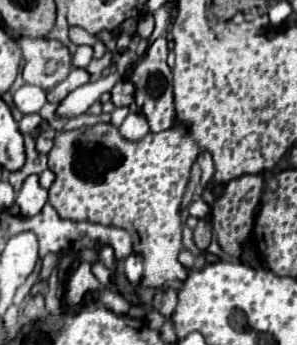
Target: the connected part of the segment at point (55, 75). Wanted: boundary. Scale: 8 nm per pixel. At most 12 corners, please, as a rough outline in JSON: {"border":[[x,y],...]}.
{"border":[[25,39],[25,83],[53,89],[71,71],[61,41]]}

